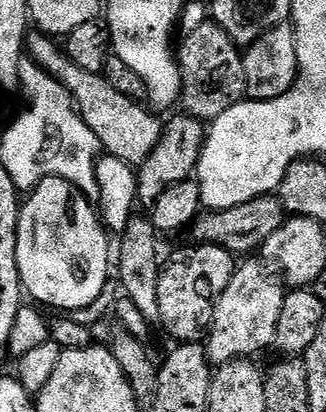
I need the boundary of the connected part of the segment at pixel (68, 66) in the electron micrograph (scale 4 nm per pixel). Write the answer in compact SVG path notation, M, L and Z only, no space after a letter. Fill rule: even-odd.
M33 34L27 40L28 55L33 55L32 63L49 72L56 78L58 84L68 92L73 99L73 105L78 114L87 122L91 134L95 134L98 145L108 155L119 158L127 164L140 166L155 150L161 140L163 131L162 121L152 116L154 113L148 107L142 106L138 101L127 98L111 86L104 78L99 79L96 71L81 68L64 51L56 48L54 41L44 34ZM98 80L98 84L93 84Z

